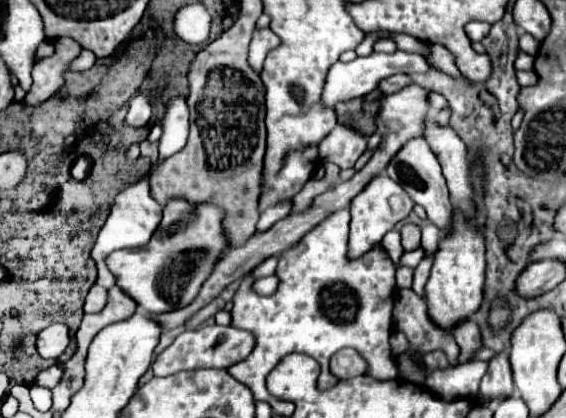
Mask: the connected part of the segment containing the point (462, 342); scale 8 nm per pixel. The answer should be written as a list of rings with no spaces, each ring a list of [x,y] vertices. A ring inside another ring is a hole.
[[[475,321],[473,323],[461,323],[461,325],[453,327],[451,333],[453,333],[457,345],[461,347],[461,355],[459,355],[461,363],[469,361],[471,353],[477,351],[479,347],[483,347],[481,345],[481,333],[479,333],[479,327]]]

